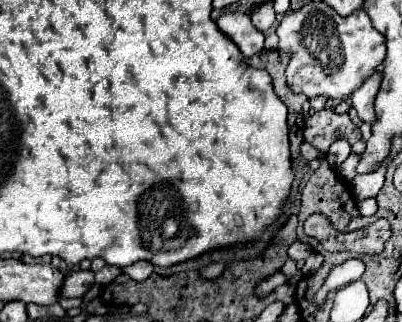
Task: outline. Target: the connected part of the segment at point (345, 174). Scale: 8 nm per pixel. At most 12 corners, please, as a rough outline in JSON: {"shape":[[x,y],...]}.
{"shape":[[359,154],[349,158],[335,168],[343,182],[349,182],[357,172]]}

